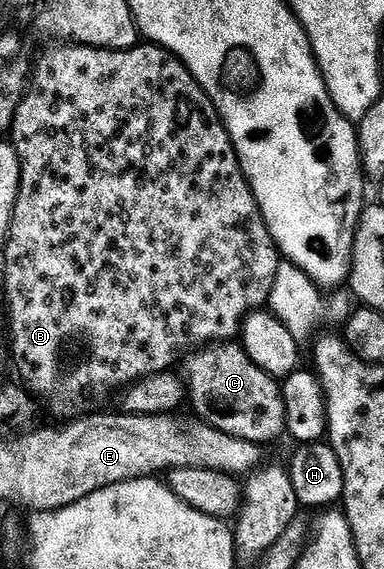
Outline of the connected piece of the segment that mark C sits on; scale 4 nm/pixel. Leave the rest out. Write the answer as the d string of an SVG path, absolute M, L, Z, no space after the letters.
M210 343L199 353L194 353L186 361L184 385L188 390L188 405L195 409L197 416L219 432L241 441L249 441L258 447L261 441L274 441L286 433L286 416L281 384L256 365L238 343Z

